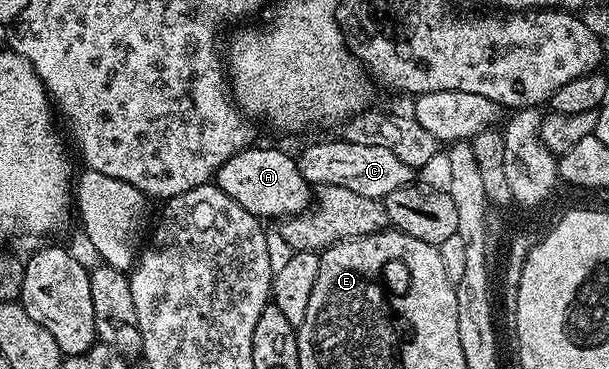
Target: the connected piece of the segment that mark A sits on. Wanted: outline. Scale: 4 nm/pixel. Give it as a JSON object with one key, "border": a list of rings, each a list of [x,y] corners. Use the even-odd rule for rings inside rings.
{"border":[[[250,146],[236,152],[217,171],[215,183],[217,187],[227,194],[243,210],[247,210],[253,216],[266,218],[265,216],[298,216],[311,204],[311,186],[299,174],[299,166],[296,159],[288,156],[281,148],[261,148],[263,146]]]}

